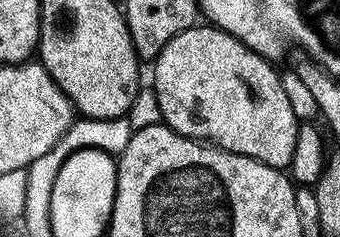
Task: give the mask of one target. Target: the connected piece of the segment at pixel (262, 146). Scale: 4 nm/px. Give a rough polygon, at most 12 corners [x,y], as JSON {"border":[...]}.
{"border":[[218,26],[151,66],[164,125],[288,167],[299,119],[265,55]]}

